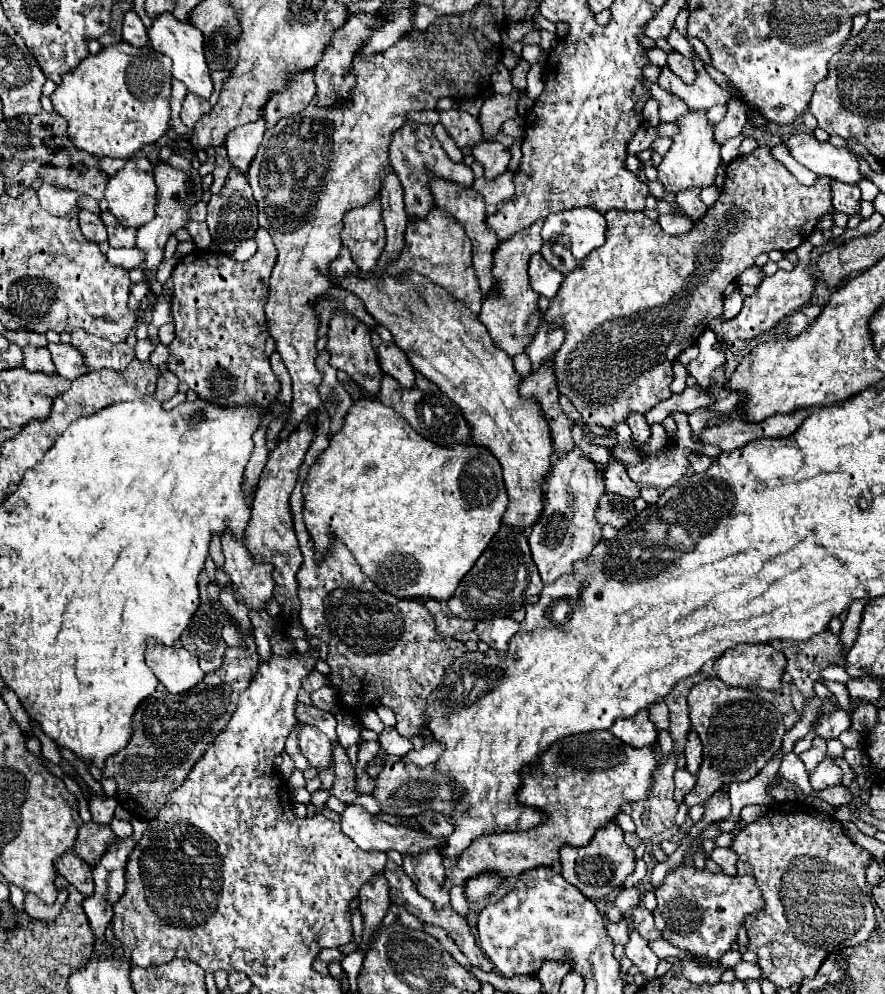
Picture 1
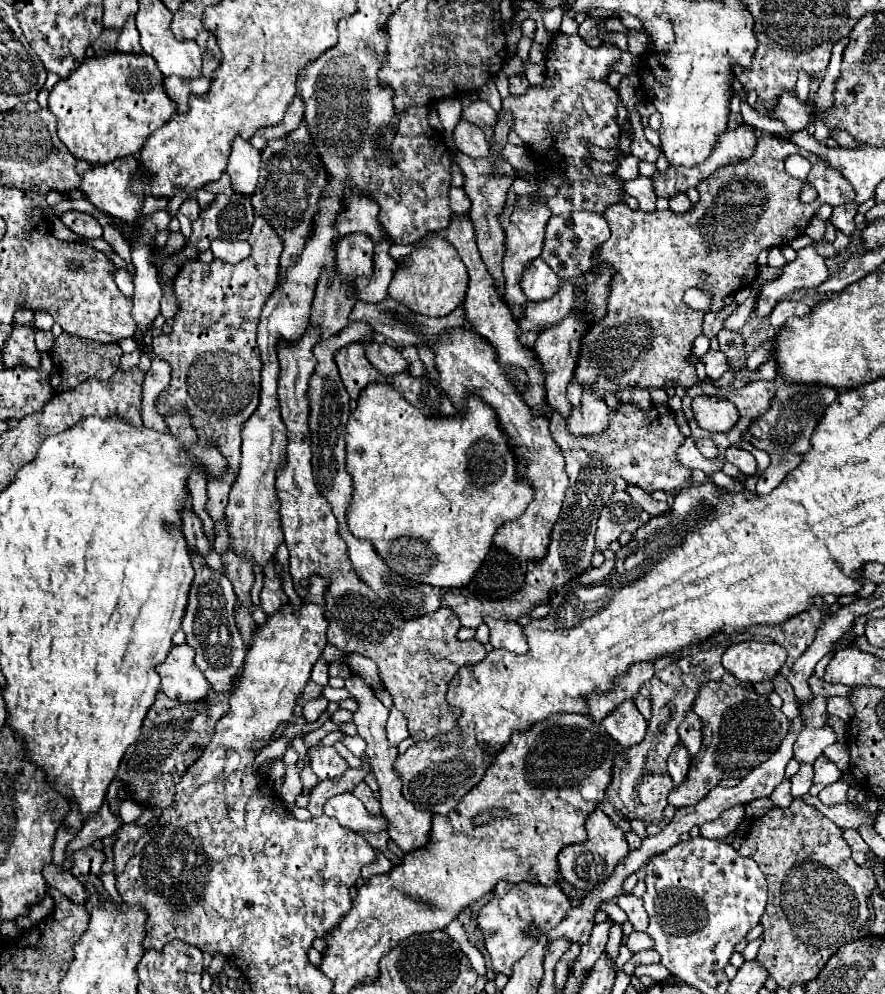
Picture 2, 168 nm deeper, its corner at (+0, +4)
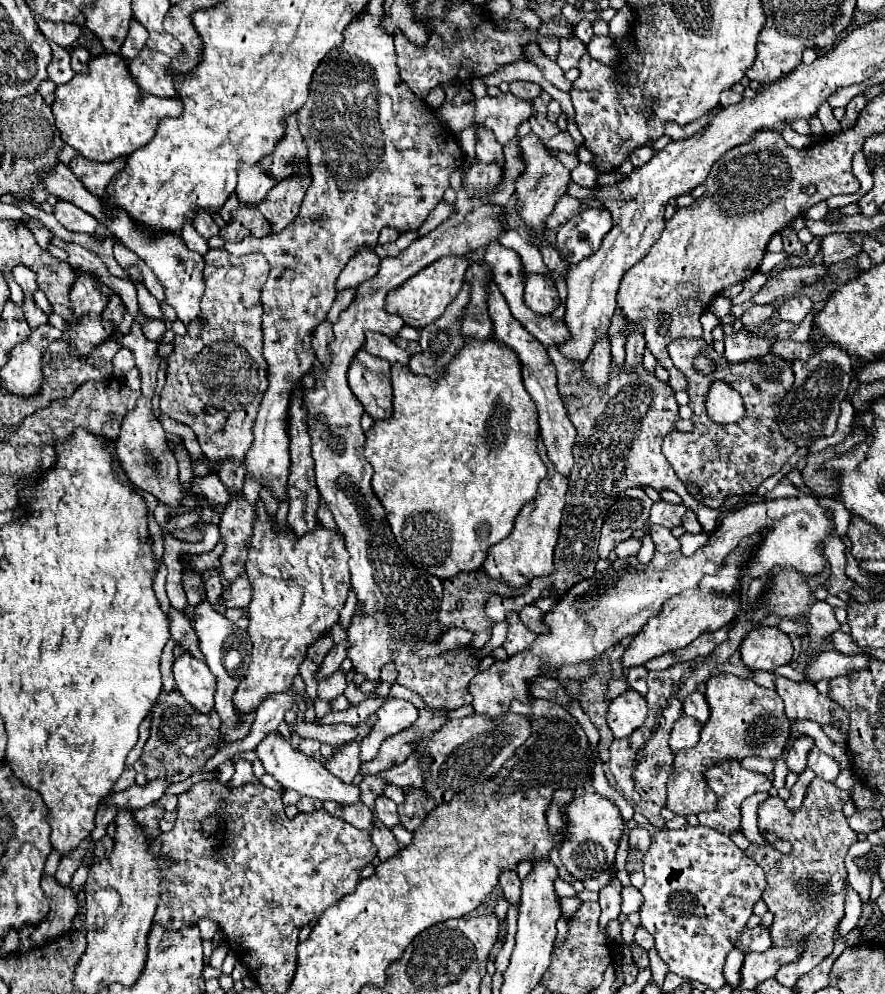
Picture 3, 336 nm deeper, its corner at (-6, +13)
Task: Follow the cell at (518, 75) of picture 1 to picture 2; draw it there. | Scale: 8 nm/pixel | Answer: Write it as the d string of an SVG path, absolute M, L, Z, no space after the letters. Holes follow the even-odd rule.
M512 76L512 78L508 78L508 82L510 82L510 94L512 94L512 96L526 94L526 90L528 90L528 86L530 86L524 76Z

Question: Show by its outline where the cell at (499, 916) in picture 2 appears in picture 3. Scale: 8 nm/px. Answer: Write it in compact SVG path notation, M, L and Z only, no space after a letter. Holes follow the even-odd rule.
M504 871L502 879L500 879L500 887L504 891L504 899L514 905L520 907L520 895L522 895L522 881L518 879L516 871Z

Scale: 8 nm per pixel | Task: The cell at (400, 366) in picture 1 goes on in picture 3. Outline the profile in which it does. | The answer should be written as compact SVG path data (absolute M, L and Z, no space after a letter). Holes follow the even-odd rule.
M368 331L368 333L366 333L364 349L366 349L370 355L388 359L390 363L408 365L408 361L410 361L408 351L400 349L390 337L386 337L386 335L382 335L382 333L376 333L376 331Z

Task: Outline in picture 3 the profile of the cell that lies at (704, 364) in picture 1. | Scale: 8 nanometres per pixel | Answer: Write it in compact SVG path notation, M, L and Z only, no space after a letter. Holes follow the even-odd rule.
M738 331L732 337L724 337L724 345L726 345L724 349L726 363L742 363L742 361L758 359L762 357L762 353L766 355L774 345L774 341L764 337L750 337L744 331Z

